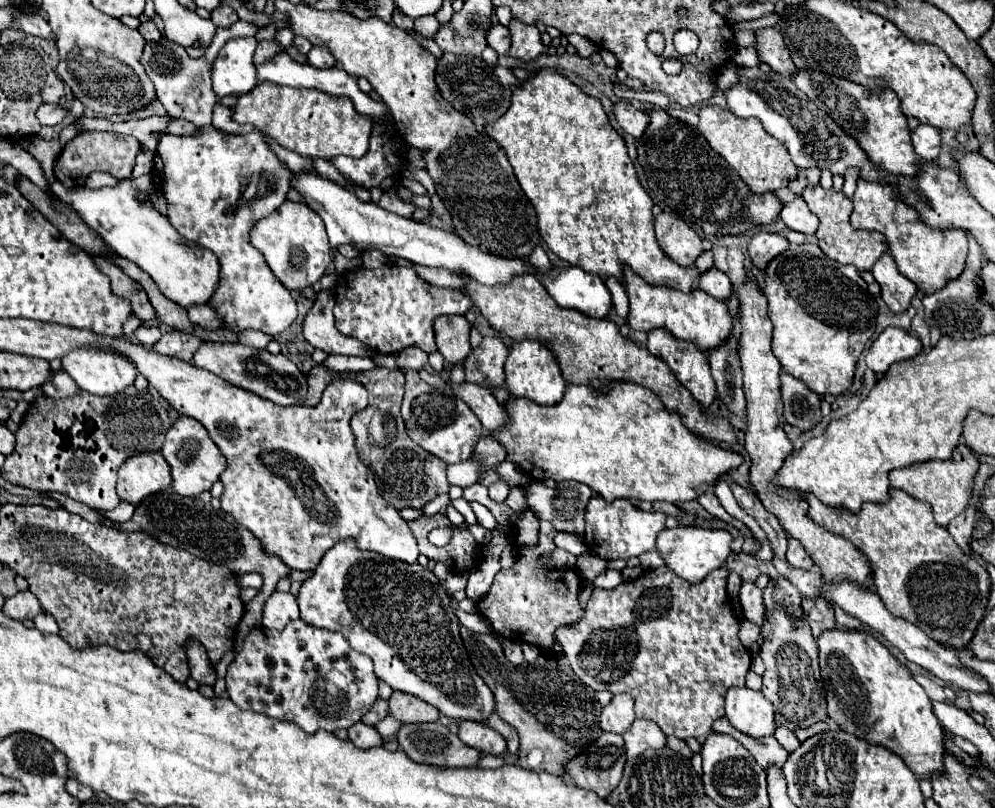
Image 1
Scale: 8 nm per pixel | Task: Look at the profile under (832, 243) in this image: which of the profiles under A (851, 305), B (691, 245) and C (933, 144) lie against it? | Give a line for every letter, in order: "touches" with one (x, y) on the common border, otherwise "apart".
A: touches (834, 258)
B: apart
C: apart

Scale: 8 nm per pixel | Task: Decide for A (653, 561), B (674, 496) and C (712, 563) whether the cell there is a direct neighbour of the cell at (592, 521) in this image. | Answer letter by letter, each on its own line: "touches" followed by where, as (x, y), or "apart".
A: touches (646, 551)
B: touches (613, 500)
C: touches (657, 537)

